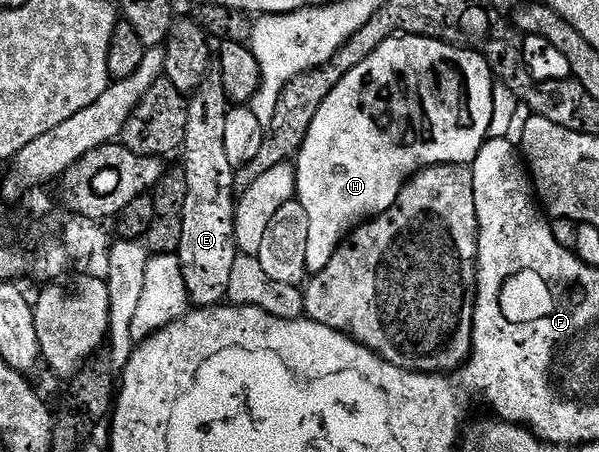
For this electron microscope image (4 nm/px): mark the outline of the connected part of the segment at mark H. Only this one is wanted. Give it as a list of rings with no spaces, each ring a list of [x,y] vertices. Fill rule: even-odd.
[[[398,35],[387,39],[359,67],[352,69],[342,81],[333,88],[331,95],[323,99],[315,119],[305,136],[305,142],[301,144],[301,150],[295,158],[297,171],[297,192],[295,200],[307,211],[307,274],[312,275],[323,271],[327,263],[331,261],[331,255],[341,246],[342,241],[353,230],[367,221],[373,220],[383,211],[387,211],[399,199],[399,191],[405,182],[415,173],[421,172],[423,167],[430,165],[464,165],[468,166],[477,158],[477,152],[485,145],[489,137],[491,127],[491,111],[493,110],[493,86],[495,78],[489,65],[480,53],[471,49],[462,49],[456,45],[448,45],[445,41],[436,41],[430,37],[407,37]]]

